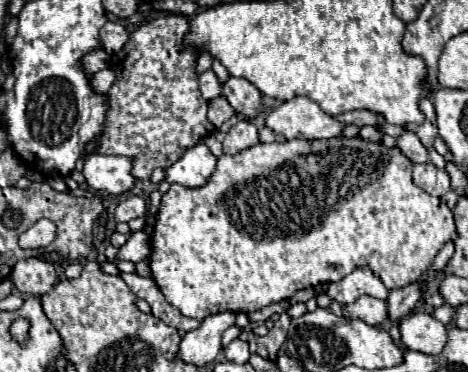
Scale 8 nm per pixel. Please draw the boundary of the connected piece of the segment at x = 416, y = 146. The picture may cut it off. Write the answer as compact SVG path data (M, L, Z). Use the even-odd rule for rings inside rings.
M410 130L402 132L396 138L396 146L400 148L400 152L404 156L408 156L412 162L428 162L428 150L424 148L424 144L418 140L418 136Z

